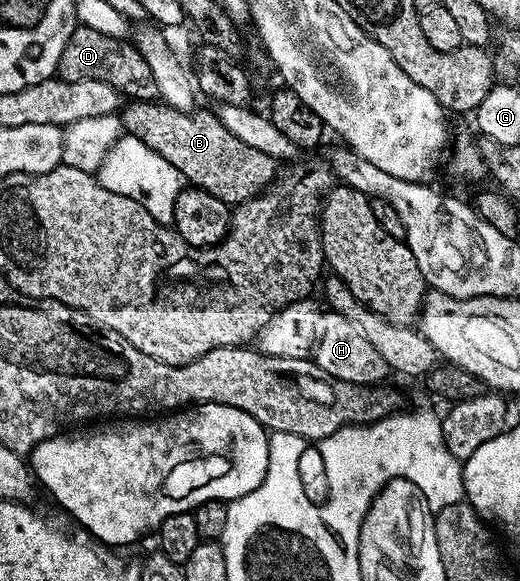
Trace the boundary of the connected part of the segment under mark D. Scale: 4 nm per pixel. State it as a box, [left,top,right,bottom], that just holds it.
[56,25,159,102]

